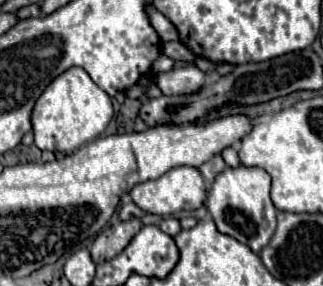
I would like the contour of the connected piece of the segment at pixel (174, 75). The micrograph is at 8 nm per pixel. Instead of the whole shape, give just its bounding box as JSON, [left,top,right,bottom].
[157,62,205,95]

